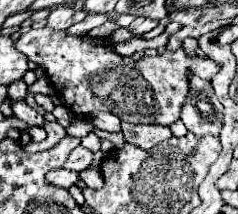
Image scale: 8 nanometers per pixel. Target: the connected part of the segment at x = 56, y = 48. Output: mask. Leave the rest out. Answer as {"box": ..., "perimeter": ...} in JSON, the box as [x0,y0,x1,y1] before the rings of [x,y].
{"box":[16,26,220,126],"perimeter":[[[48,26],[22,34],[16,48],[22,50],[30,62],[46,70],[46,76],[60,92],[64,106],[70,108],[78,118],[104,110],[130,124],[170,126],[180,118],[180,108],[190,90],[190,76],[196,74],[212,82],[212,78],[220,72],[220,64],[214,60],[200,56],[188,58],[184,50],[166,50],[154,58],[144,56],[142,60],[134,62],[128,56],[120,56],[110,50],[104,40],[66,36],[64,32],[50,30]]]}

